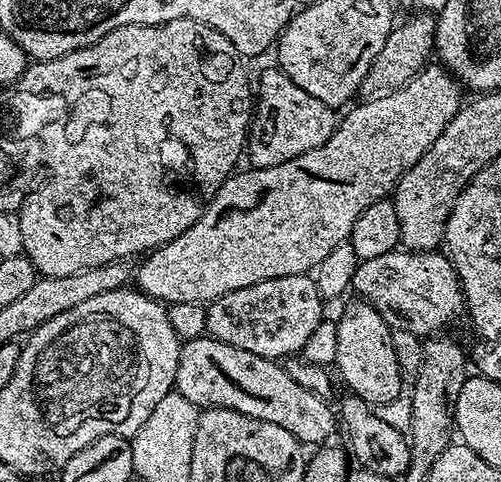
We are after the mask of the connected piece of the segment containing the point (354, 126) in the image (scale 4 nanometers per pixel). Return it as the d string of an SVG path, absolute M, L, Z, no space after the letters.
M428 64L423 67L416 78L406 82L400 90L382 94L380 98L368 98L360 101L360 106L352 105L346 111L346 113L348 112L347 119L344 122L342 119L336 125L329 136L329 140L325 140L325 144L321 144L321 148L313 148L313 152L299 154L293 160L285 160L273 168L240 169L227 178L225 184L221 184L221 188L213 196L213 200L205 208L205 212L199 217L197 224L193 224L193 228L181 232L181 236L169 240L164 246L158 246L155 250L150 251L140 261L144 262L140 266L134 267L134 285L142 294L147 294L155 301L164 304L172 302L206 304L215 298L225 296L225 292L237 292L237 288L249 288L249 284L261 284L261 280L273 280L277 276L293 276L294 274L306 274L314 271L315 266L321 264L321 260L325 260L325 256L329 256L329 252L333 252L333 248L337 248L342 242L350 239L353 224L357 224L357 216L361 216L361 212L365 212L365 208L369 208L369 204L384 201L394 191L396 184L399 183L399 177L409 168L413 168L413 164L417 164L417 160L421 160L421 156L425 156L425 152L429 152L433 140L437 140L437 136L441 136L441 132L445 132L449 120L453 120L453 116L457 116L459 107L463 105L465 98L464 95L461 96L459 93L461 93L461 87L449 71L444 70L442 65Z

